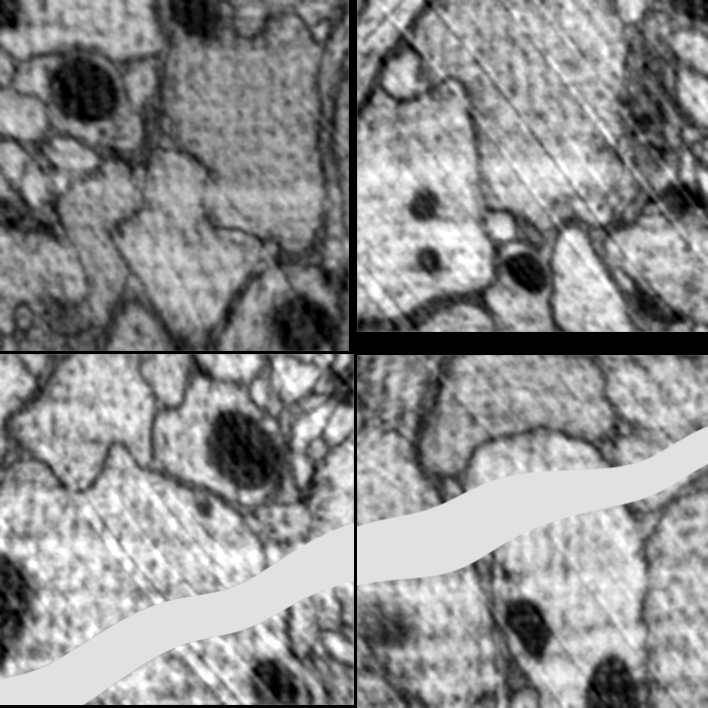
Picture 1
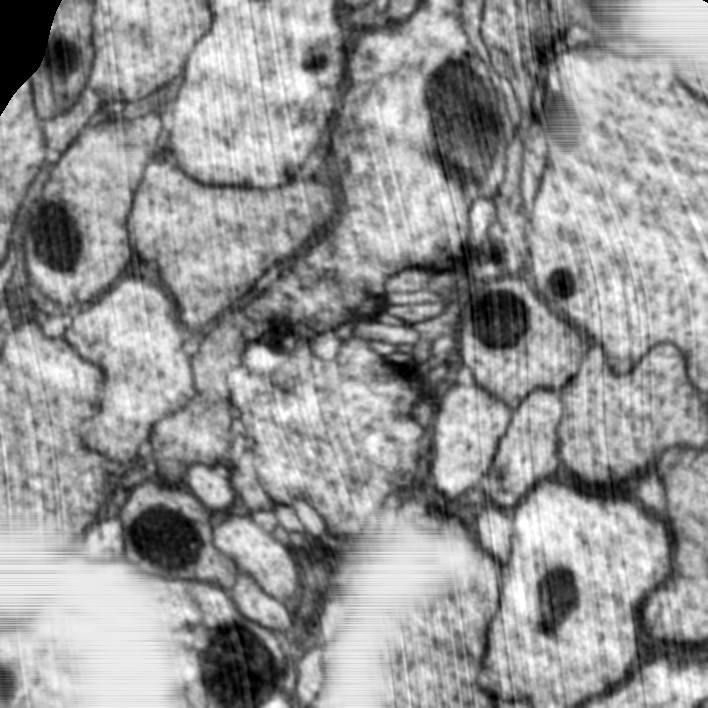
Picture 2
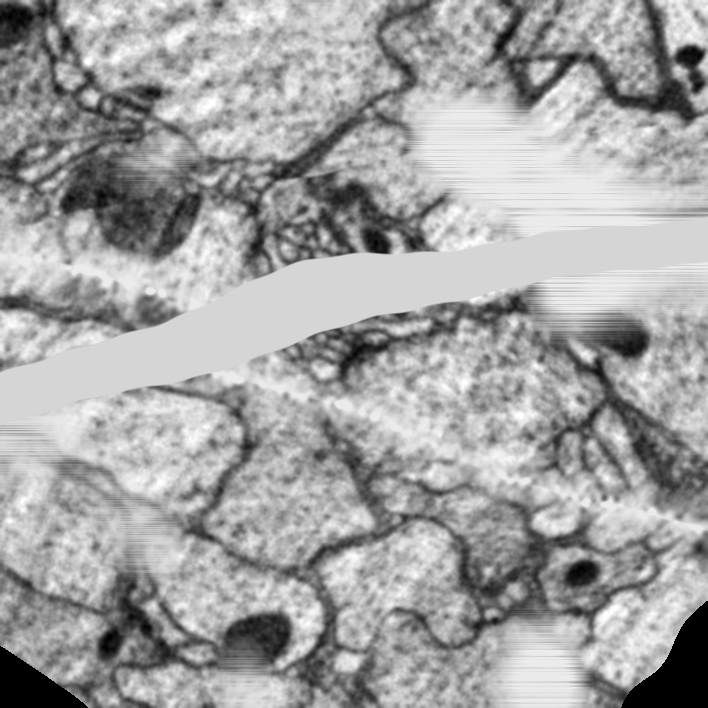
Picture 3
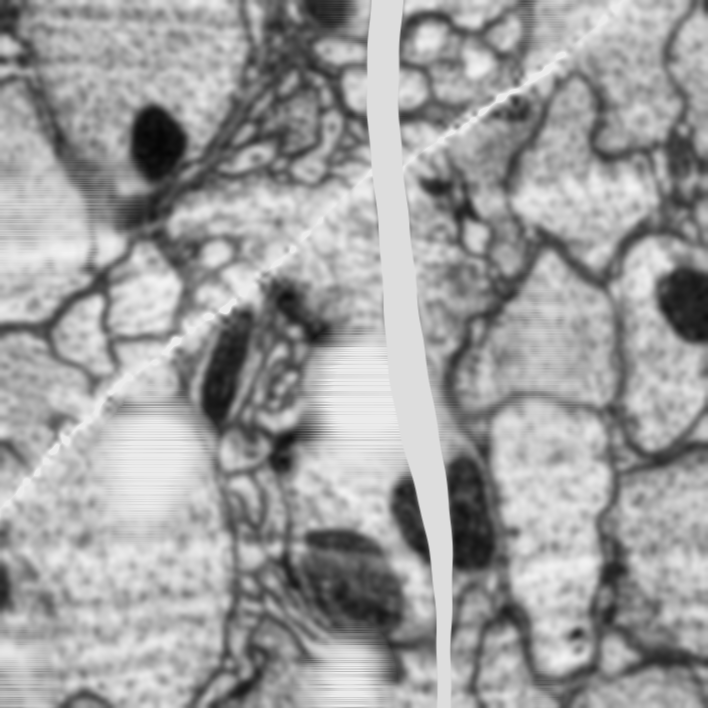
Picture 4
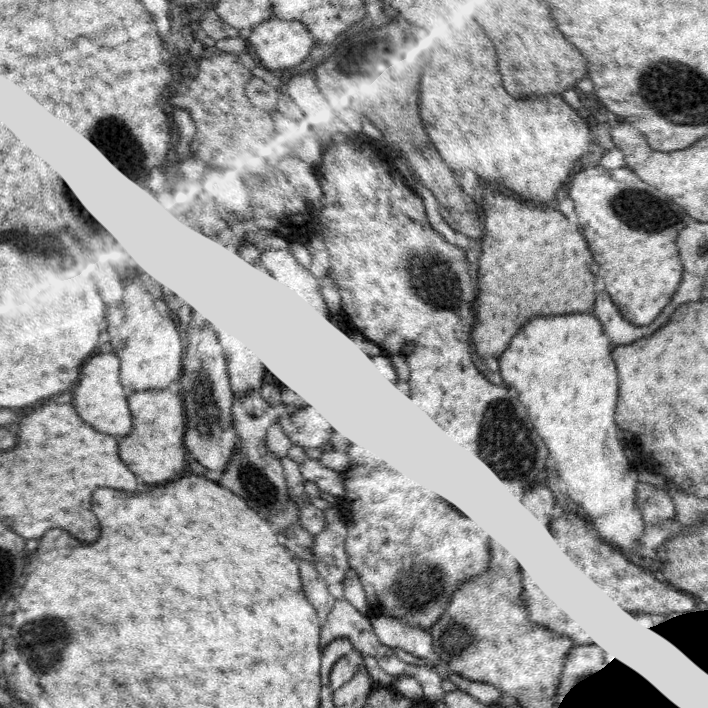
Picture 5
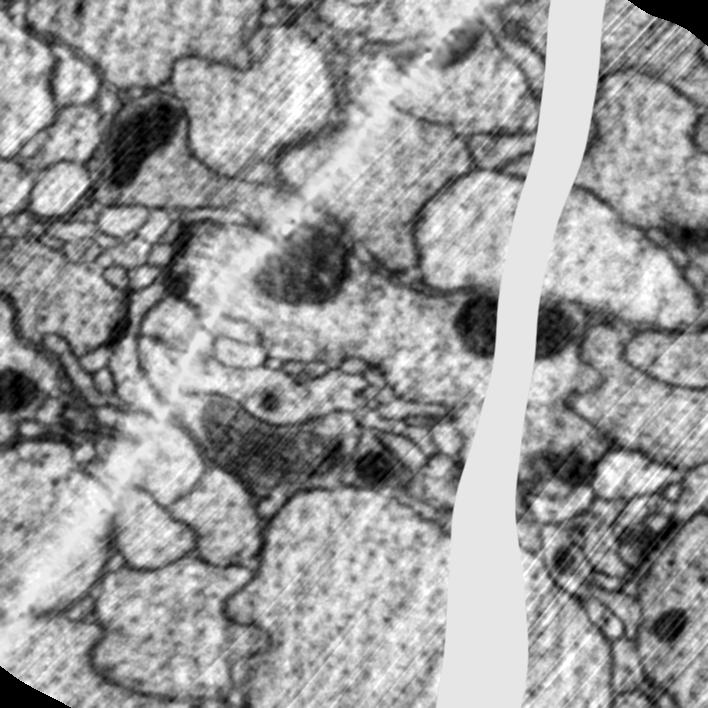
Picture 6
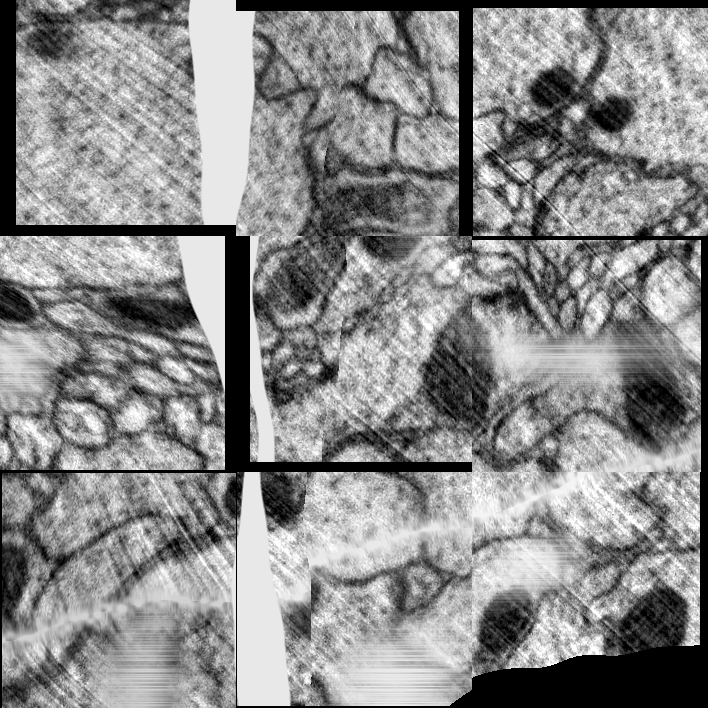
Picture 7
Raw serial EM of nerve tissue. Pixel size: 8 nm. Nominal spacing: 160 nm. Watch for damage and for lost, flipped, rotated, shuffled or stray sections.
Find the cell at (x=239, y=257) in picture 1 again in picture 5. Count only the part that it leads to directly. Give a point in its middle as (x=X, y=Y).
(x=474, y=118)

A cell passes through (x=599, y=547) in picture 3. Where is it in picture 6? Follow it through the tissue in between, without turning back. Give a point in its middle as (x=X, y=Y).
(x=59, y=187)

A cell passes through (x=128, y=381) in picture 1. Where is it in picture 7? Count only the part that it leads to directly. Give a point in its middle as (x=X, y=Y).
(x=335, y=41)

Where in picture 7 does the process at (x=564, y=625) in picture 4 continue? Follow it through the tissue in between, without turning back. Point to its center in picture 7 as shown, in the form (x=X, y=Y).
(x=342, y=531)

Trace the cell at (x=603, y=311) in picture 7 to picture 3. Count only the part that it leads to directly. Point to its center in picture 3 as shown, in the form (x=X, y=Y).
(x=553, y=522)

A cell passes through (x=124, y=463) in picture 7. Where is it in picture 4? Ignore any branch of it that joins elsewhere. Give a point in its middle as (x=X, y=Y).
(x=419, y=693)

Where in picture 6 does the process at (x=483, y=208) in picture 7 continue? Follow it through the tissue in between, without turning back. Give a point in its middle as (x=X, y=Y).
(x=273, y=396)

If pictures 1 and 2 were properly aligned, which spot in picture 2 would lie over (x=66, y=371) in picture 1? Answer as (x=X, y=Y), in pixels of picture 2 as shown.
(x=631, y=439)

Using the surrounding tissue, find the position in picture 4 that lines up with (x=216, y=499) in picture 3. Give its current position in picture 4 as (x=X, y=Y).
(x=583, y=422)

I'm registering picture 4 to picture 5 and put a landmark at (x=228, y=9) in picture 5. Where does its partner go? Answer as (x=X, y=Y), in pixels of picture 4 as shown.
(x=327, y=33)

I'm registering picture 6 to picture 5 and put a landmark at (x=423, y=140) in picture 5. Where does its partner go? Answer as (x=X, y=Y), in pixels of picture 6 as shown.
(x=231, y=190)

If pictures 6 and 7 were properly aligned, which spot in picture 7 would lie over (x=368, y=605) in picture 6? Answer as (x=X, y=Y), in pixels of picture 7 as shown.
(x=96, y=189)

